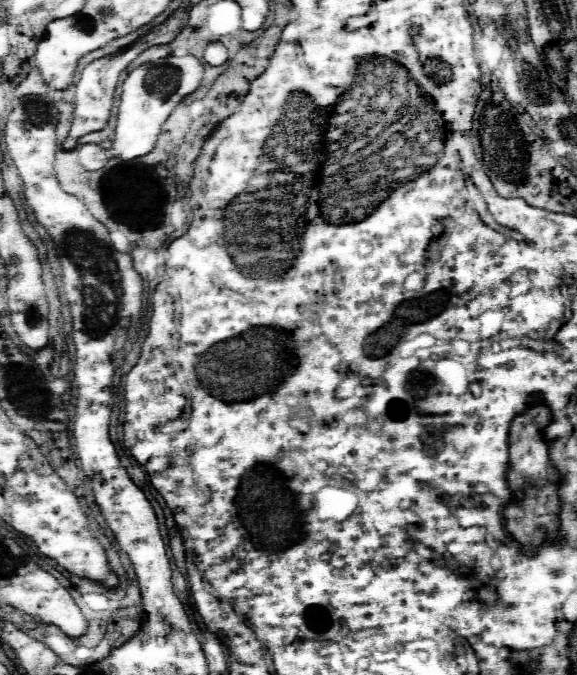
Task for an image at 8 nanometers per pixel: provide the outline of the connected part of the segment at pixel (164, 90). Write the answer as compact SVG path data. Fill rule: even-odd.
M170 55L154 64L138 66L136 70L132 70L122 86L116 140L112 144L112 150L108 150L108 154L118 156L122 160L132 160L148 154L156 144L164 120L170 116L170 112L184 96L192 94L200 86L202 76L204 76L204 66L196 56L192 55L182 58Z

